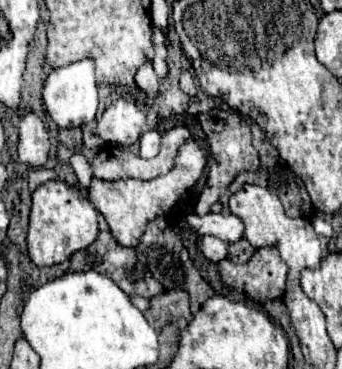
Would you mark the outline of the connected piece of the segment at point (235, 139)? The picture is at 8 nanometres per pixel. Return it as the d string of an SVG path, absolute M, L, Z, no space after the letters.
M214 108L214 110L206 112L206 114L198 114L198 120L200 120L202 130L208 136L210 152L214 156L214 164L210 166L210 174L208 174L206 186L200 192L198 202L194 206L194 212L198 212L202 216L202 214L210 212L210 206L220 200L220 196L228 190L228 186L234 182L234 178L240 172L244 172L244 170L256 172L258 170L258 152L252 146L250 126L248 126L248 122L240 114L236 114L236 112L224 112L220 108Z

